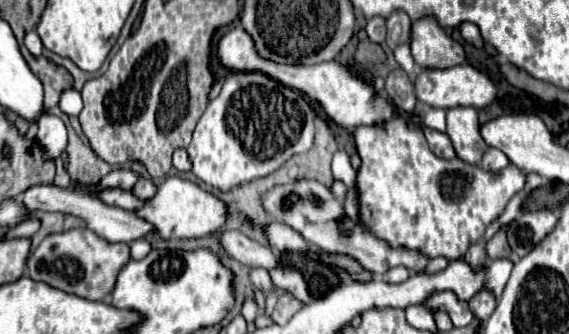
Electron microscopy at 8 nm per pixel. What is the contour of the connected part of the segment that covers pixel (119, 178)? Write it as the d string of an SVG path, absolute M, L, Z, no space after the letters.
M113 170L111 174L107 174L99 186L103 188L123 188L123 190L131 190L137 182L139 182L139 174L133 170Z

